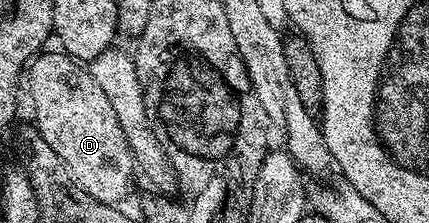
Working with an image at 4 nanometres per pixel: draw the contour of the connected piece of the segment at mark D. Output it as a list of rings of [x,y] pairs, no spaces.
[[[61,50],[43,51],[34,57],[28,65],[28,80],[30,76],[30,100],[34,103],[34,120],[38,133],[64,158],[64,166],[76,178],[76,182],[89,196],[105,204],[121,205],[122,199],[130,192],[130,187],[136,180],[134,156],[130,152],[128,142],[124,138],[124,130],[120,130],[120,118],[116,118],[116,110],[112,110],[104,90],[96,86],[89,71],[79,61],[73,60]]]

